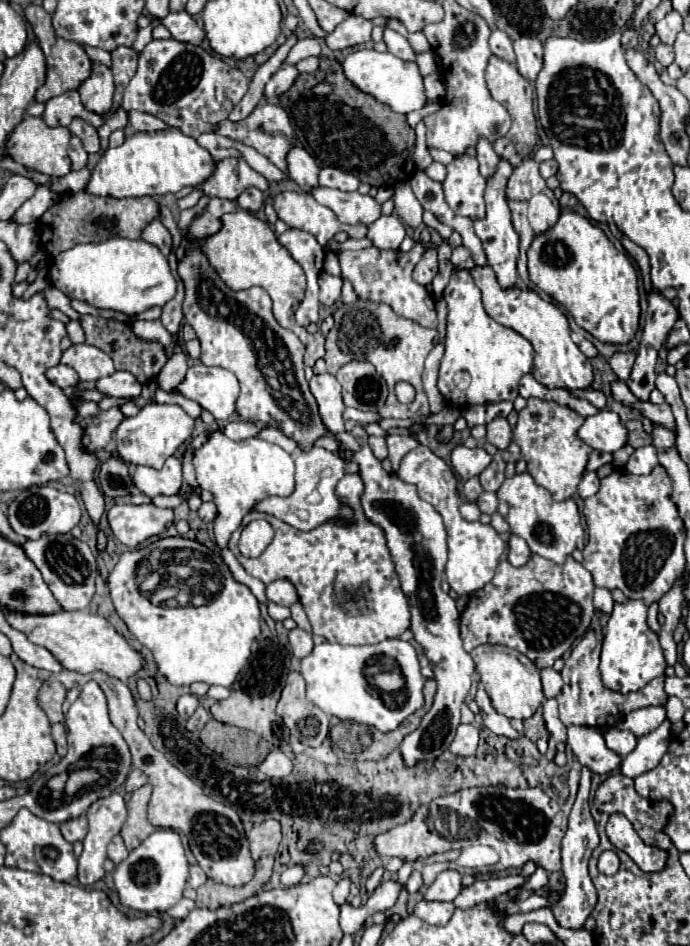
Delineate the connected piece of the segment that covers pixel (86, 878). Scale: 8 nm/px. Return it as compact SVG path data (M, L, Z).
M118 792L96 800L88 808L90 830L84 838L84 850L78 858L78 880L88 886L104 876L106 848L122 829L126 820L126 804Z

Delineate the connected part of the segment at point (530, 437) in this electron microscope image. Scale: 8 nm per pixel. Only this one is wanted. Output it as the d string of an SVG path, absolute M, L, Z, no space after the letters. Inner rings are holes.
M530 398L526 408L518 412L518 424L514 428L512 440L520 446L522 458L528 464L528 472L538 486L546 488L556 502L572 498L578 490L580 478L584 478L588 458L592 448L578 438L578 428L584 424L584 418L568 406L560 406L552 400Z

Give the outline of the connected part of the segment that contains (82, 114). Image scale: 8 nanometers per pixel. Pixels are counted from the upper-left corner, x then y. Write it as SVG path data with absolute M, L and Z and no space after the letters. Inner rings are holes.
M68 90L68 92L64 92L56 98L50 98L46 102L44 120L48 126L70 126L72 118L82 118L88 124L92 124L94 128L100 128L108 116L86 110L84 104L80 102L78 90Z

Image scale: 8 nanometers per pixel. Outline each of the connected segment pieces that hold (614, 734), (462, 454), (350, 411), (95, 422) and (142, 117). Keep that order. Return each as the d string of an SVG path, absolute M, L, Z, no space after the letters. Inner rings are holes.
M612 728L612 730L606 732L604 738L606 738L606 746L610 750L614 750L616 754L620 754L622 758L626 754L630 754L634 750L634 746L636 746L636 736L632 732L628 732L628 730L616 730L616 728Z
M456 446L452 452L452 468L464 478L468 480L470 476L478 476L488 464L492 462L492 456L482 448L466 448L466 446Z
M346 408L344 410L344 420L354 420L358 424L370 424L370 422L380 422L380 414L378 412L362 412L362 410L356 410L356 408Z
M110 408L106 412L98 412L88 424L86 424L86 436L84 436L84 448L88 452L100 452L108 442L112 440L114 430L124 420L120 408Z
M130 112L130 126L134 132L156 132L156 130L168 130L166 122L160 122L160 118L144 112Z

